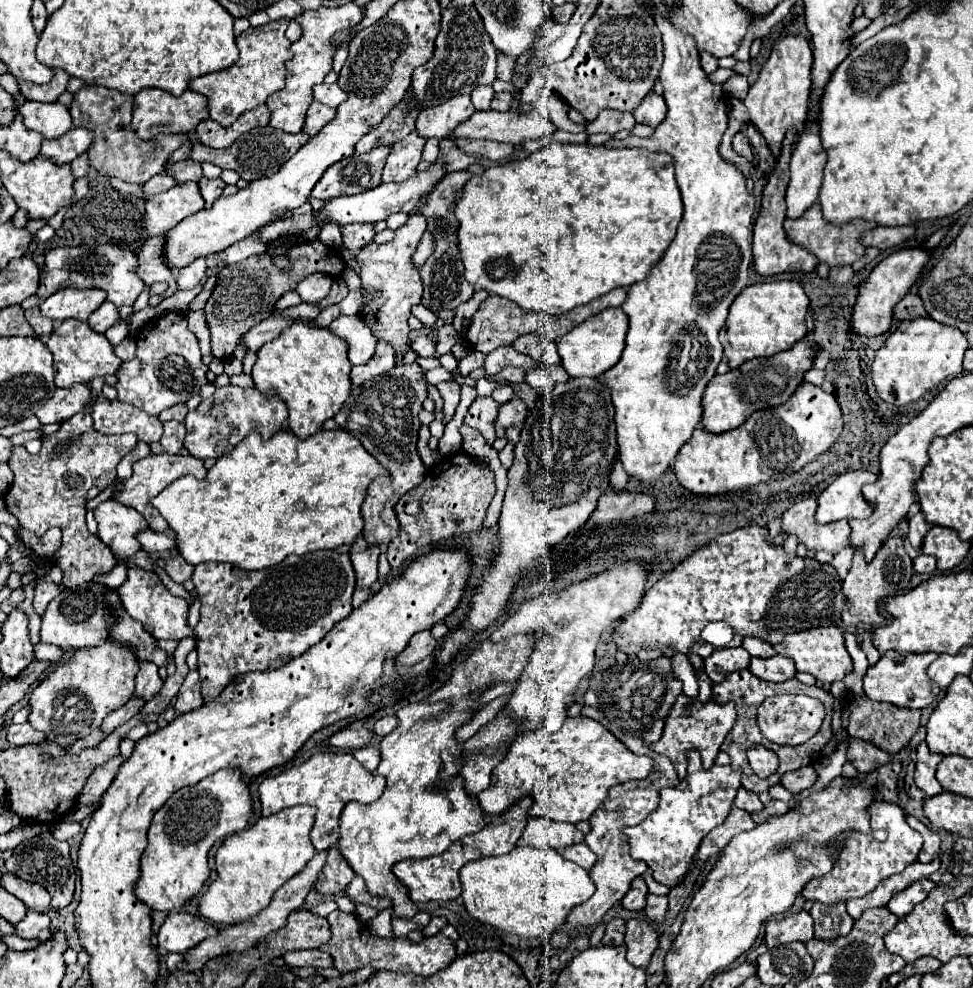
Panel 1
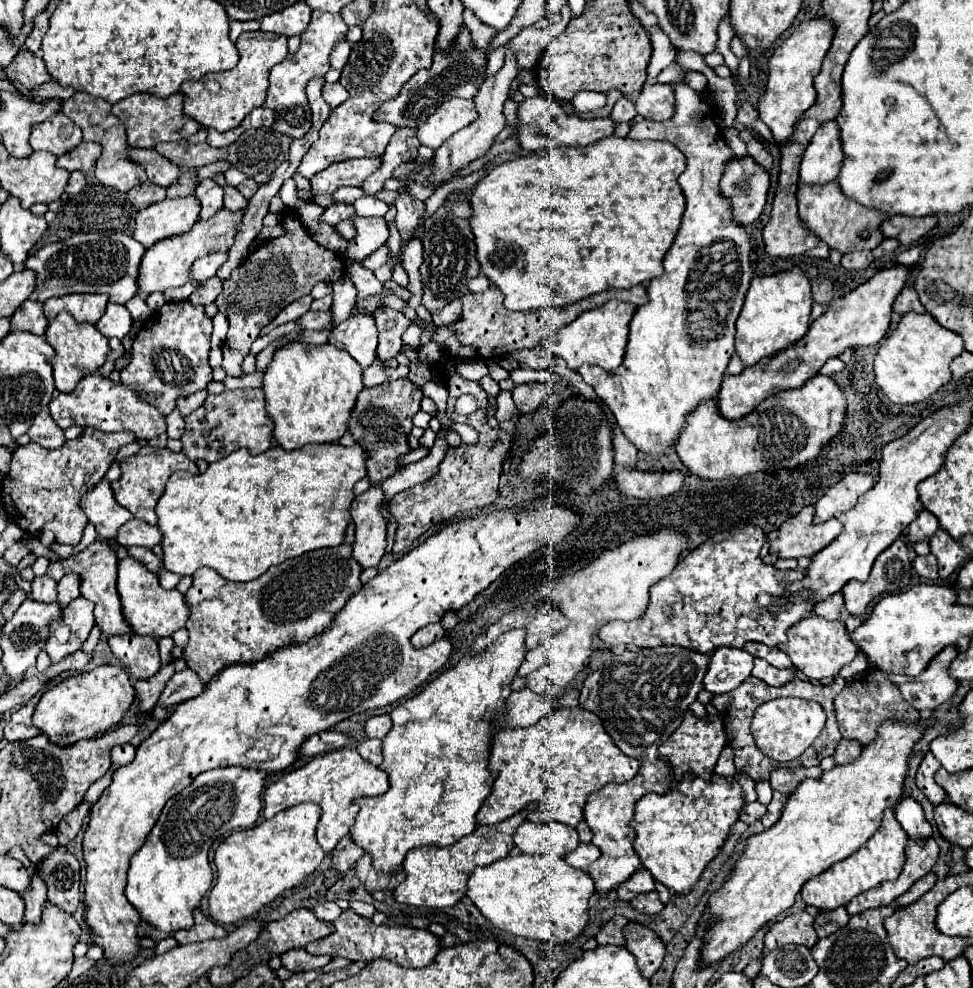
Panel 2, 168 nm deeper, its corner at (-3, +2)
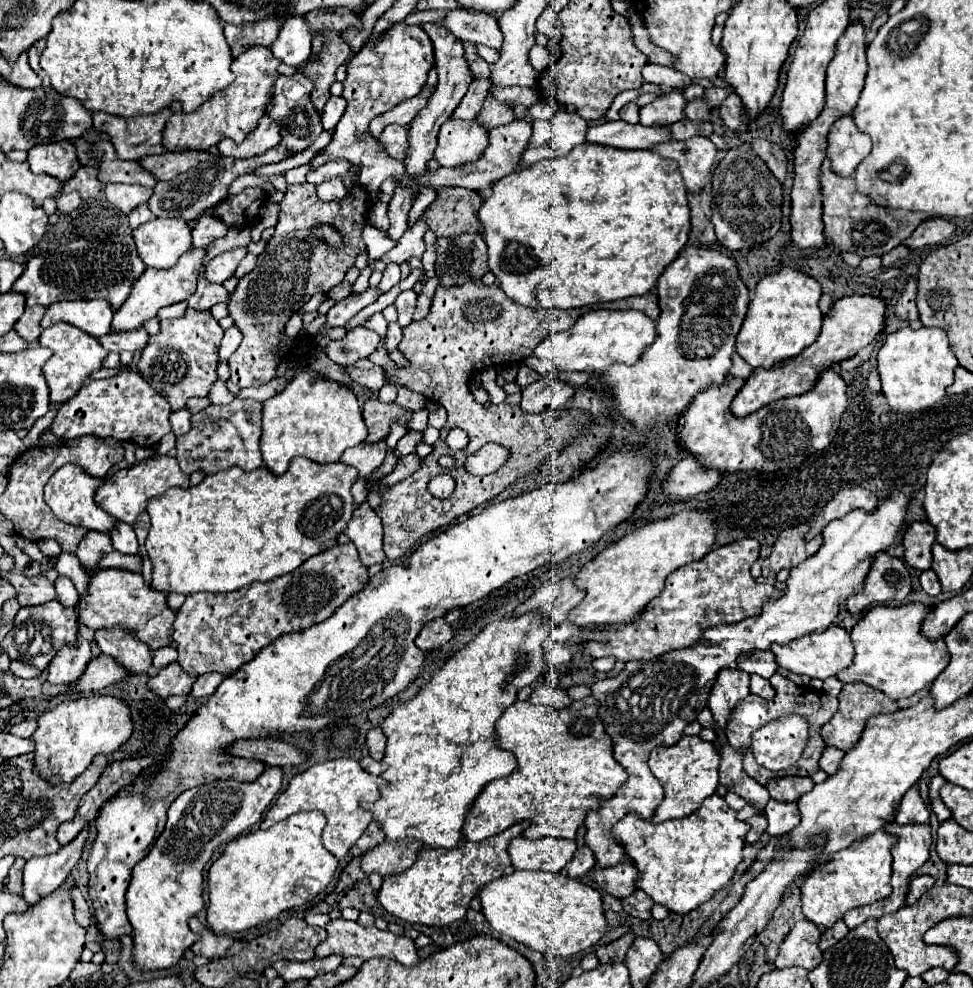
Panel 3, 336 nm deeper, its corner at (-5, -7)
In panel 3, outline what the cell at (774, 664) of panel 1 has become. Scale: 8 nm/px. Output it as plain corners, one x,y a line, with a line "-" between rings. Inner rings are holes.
750,676
750,692
752,694
758,694
766,700
772,700
774,698
774,688
770,684
770,680
764,680
762,676

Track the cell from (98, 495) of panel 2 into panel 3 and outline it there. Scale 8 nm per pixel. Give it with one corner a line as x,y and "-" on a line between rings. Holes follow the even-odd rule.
66,464
62,466
46,484
44,488
44,500
46,504
52,508
52,512
66,524
78,524
84,526
88,530
96,530
96,532
104,532
110,534
112,528
116,526
116,518
108,516
102,508
98,508
98,504
94,502
96,496
96,488
100,488
100,484
104,484
104,480
100,478
92,478
88,476
82,468
78,468
76,464

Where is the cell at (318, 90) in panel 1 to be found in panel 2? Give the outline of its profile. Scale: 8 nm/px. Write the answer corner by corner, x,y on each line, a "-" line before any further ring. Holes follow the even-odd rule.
326,83
324,85
324,91
322,91
326,103
336,109
340,103
344,103
348,99
348,91
340,85
340,83

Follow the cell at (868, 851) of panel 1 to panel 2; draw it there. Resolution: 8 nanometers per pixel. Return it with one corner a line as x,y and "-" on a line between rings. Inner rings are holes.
886,811
880,829
868,839
868,843
864,843
864,847
860,847
854,855
846,857
840,863
834,863
832,867
828,867
822,875
812,877
810,881
804,883
800,895
804,899
806,905
812,905
820,911
832,911
834,907
842,907
848,905
852,897
884,883
884,881
894,881
900,871
902,871
902,863
904,863
904,849
908,843
908,835
906,831
900,827
900,823
894,819
894,811

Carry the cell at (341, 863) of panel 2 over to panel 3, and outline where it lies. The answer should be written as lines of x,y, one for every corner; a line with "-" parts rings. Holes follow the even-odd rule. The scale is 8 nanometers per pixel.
372,822
372,824
364,830
364,834
358,838
356,848
360,850
360,856
364,856
366,852
370,852
374,846
378,846
378,844
382,844
382,842
384,842
384,834
380,832
380,826
378,826
376,822

